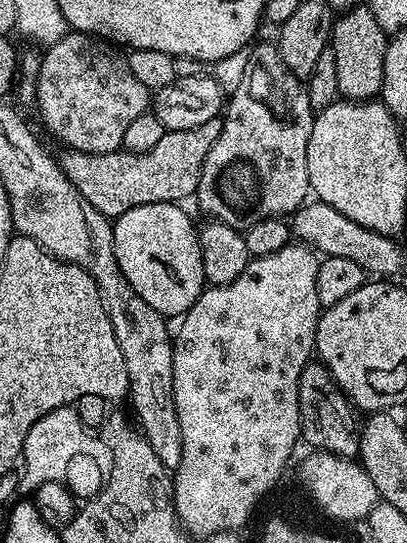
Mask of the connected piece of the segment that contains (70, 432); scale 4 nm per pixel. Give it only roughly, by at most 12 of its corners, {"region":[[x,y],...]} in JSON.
{"region":[[72,406],[28,431],[18,490],[66,485],[87,467],[82,497],[113,470],[108,444]]}

